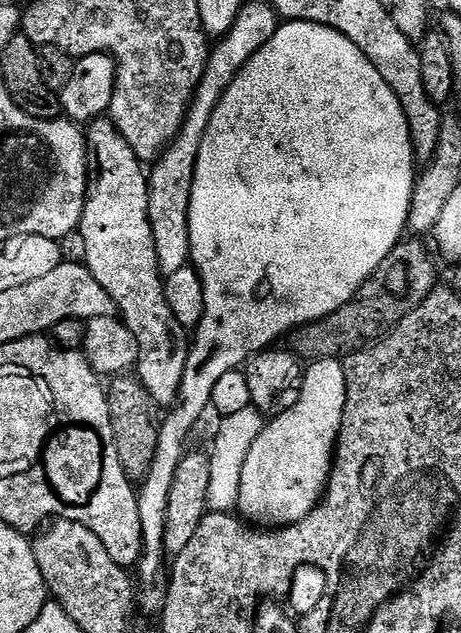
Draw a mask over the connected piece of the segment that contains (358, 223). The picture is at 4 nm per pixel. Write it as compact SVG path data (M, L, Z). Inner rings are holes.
M285 21L278 24L275 35L271 35L271 39L267 39L267 43L263 43L263 47L259 47L259 51L255 51L255 55L251 55L251 59L243 66L235 75L235 79L231 83L231 87L227 87L227 91L219 99L219 107L215 107L215 111L211 115L211 123L207 123L207 131L203 135L203 143L199 147L199 159L195 163L195 179L191 183L191 203L189 204L189 260L194 269L197 270L199 279L203 283L203 299L205 300L205 318L197 325L195 332L191 337L189 346L189 358L187 359L187 367L183 371L183 381L179 387L179 395L177 400L173 402L171 408L164 414L161 422L161 430L159 431L159 447L155 459L151 463L148 475L139 485L139 496L137 506L139 507L139 523L143 533L143 551L141 559L135 566L135 577L139 582L139 605L154 615L160 614L164 607L166 590L163 588L163 581L160 581L161 568L164 567L165 561L167 565L167 554L164 549L164 528L167 527L167 505L171 494L171 483L174 482L175 471L179 468L180 461L185 457L187 446L189 444L189 436L193 433L193 428L197 425L197 420L204 415L205 409L211 405L211 391L215 391L215 383L219 383L219 378L227 375L227 371L232 369L241 369L254 355L264 353L270 347L276 346L277 341L284 338L286 335L298 329L300 325L306 325L312 321L323 319L327 315L331 315L335 311L339 311L339 307L343 307L343 303L347 303L359 291L359 287L370 277L371 274L379 267L379 263L383 263L383 259L387 259L387 255L391 255L391 251L397 245L397 242L402 240L403 234L406 232L409 222L409 208L411 207L411 195L413 194L413 186L419 176L418 170L413 170L415 166L415 158L413 155L413 144L411 143L411 131L407 127L407 119L403 115L403 107L399 107L399 99L395 99L395 91L391 91L391 87L387 87L387 83L383 83L383 75L379 75L379 71L375 71L373 64L367 59L367 55L363 55L363 51L359 51L359 47L355 47L355 43L351 43L351 39L347 39L347 35L343 35L338 29L332 29L326 25L316 25L310 21Z

